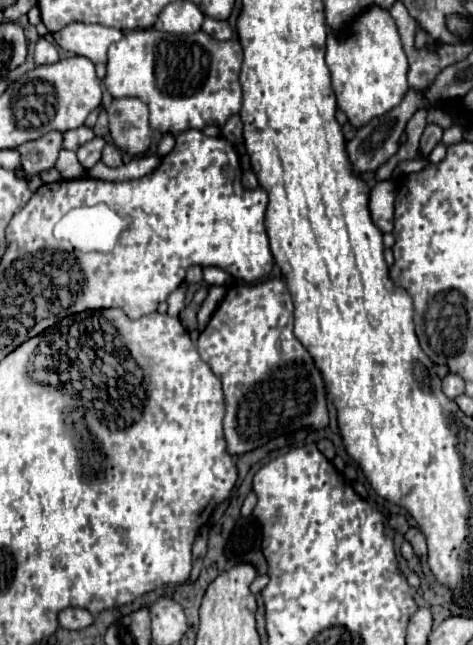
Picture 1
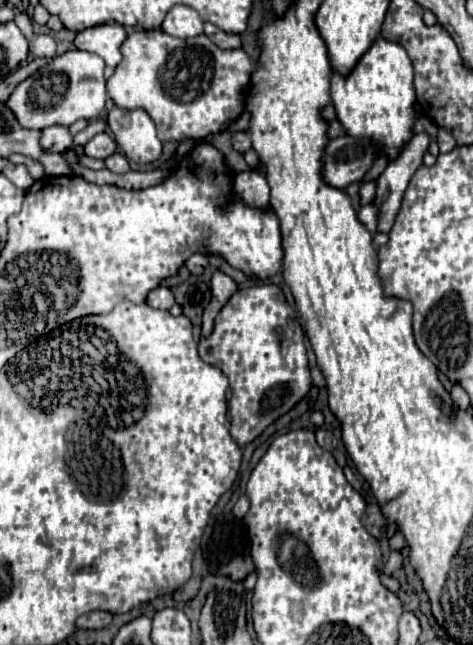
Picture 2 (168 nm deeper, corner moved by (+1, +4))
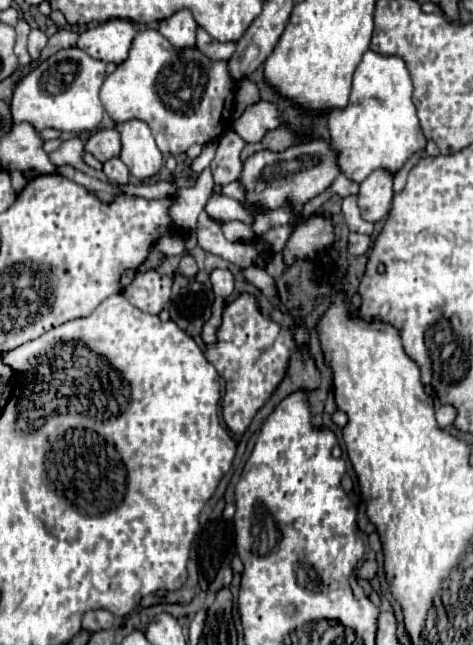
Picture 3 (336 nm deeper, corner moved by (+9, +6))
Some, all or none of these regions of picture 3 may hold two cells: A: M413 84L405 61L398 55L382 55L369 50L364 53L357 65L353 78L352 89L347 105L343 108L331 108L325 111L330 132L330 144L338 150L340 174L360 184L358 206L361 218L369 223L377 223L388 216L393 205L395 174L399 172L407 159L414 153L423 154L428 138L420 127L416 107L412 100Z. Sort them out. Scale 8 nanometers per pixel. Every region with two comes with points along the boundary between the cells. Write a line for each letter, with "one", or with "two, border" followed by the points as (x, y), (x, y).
A: two, border (394, 174), (384, 167), (376, 168), (359, 183)

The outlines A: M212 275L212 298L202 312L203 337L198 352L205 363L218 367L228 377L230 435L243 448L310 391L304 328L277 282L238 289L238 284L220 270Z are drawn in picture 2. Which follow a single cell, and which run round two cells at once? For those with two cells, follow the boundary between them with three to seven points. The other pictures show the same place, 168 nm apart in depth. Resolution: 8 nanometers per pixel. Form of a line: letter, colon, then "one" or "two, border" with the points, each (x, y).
A: two, border (238, 290), (221, 307), (213, 321), (211, 332), (203, 336)

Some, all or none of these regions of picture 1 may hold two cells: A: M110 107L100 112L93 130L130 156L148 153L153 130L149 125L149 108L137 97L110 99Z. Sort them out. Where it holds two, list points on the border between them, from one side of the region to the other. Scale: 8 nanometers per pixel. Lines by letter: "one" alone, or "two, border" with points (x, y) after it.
A: two, border (105, 109), (108, 119), (109, 136)

